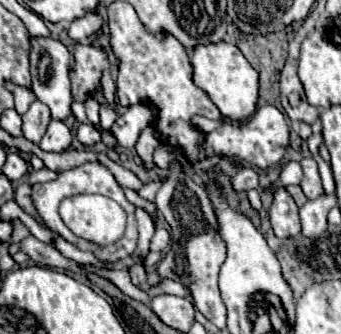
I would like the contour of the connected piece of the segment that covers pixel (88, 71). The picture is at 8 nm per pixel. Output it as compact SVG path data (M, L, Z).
M75 44L75 62L69 70L71 94L75 102L85 102L91 98L93 90L101 86L101 76L111 68L109 56L99 44Z

